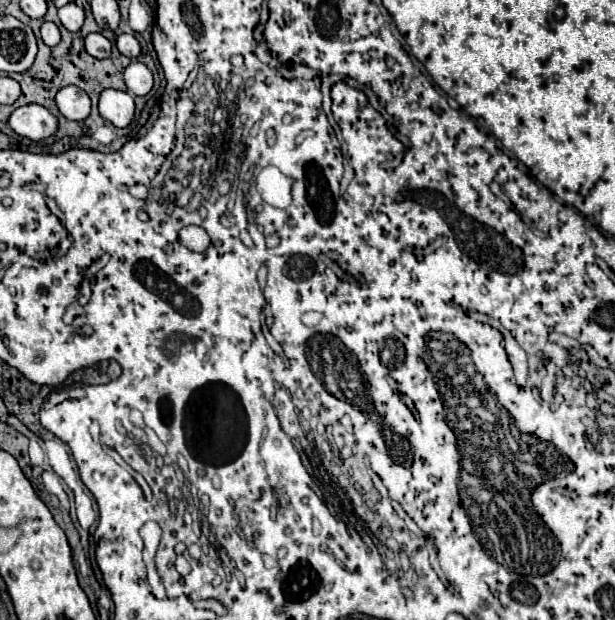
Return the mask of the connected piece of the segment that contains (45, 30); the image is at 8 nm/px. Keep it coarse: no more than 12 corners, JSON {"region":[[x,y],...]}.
{"region":[[42,22],[40,36],[46,46],[60,42],[58,26]]}

